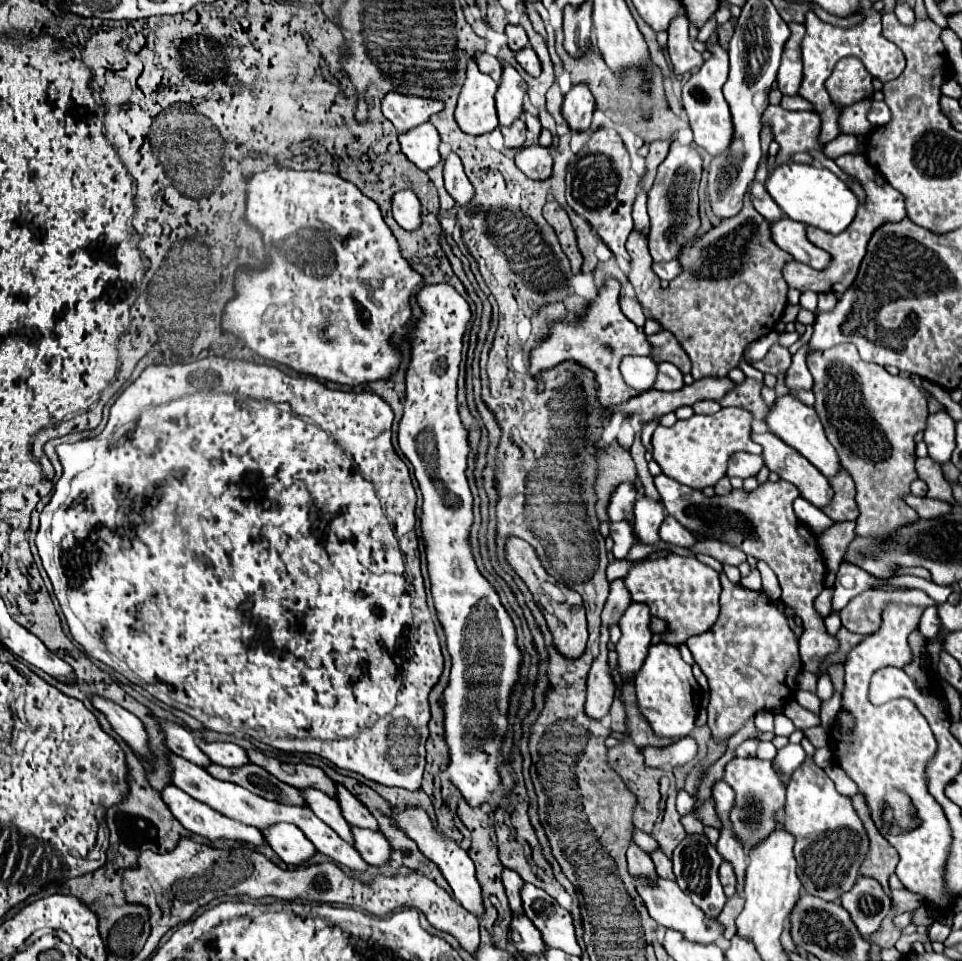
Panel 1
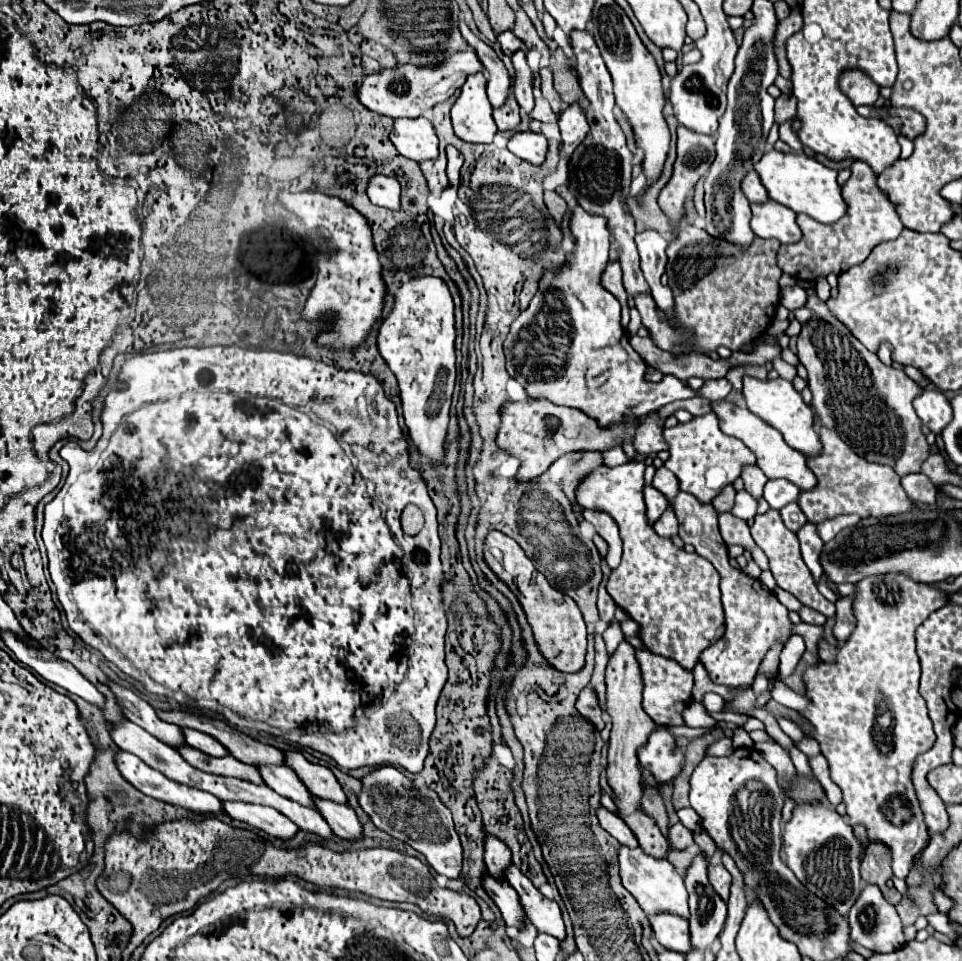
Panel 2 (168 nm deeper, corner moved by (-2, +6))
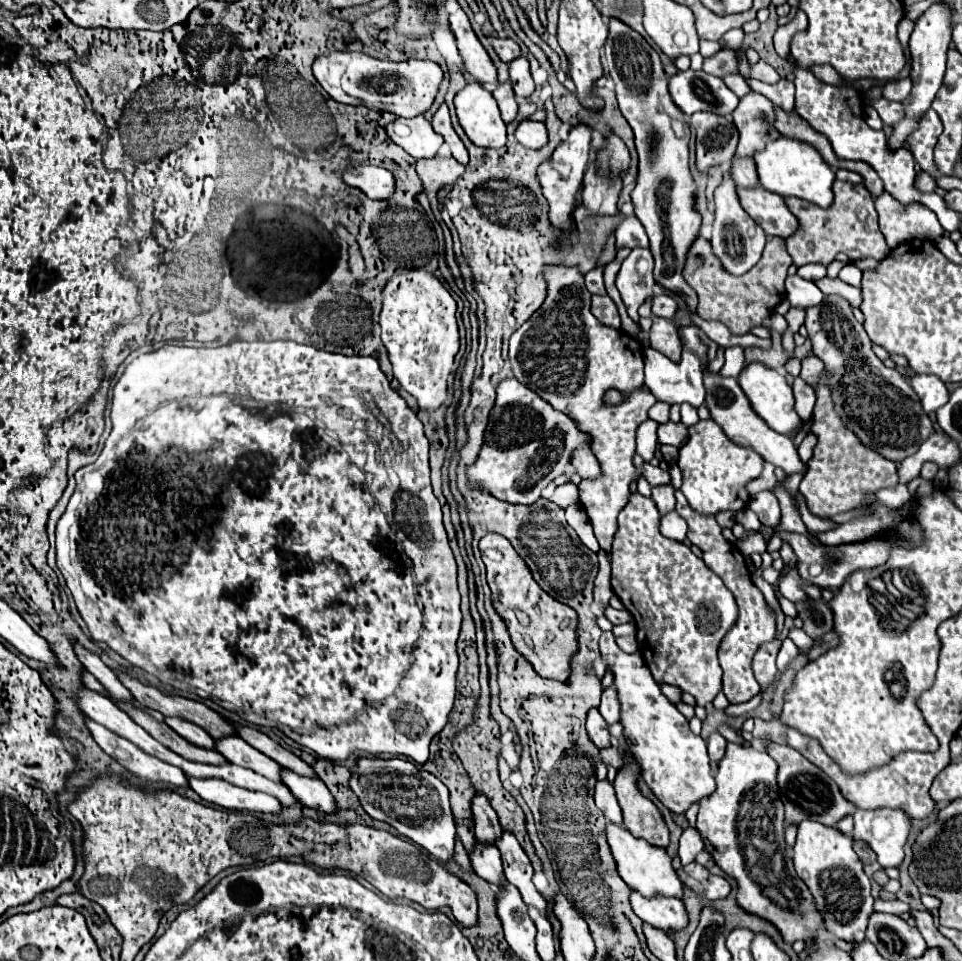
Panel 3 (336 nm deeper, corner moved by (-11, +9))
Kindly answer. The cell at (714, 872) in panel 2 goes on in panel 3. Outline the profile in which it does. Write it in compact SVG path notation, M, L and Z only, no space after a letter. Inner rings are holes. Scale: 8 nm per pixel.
M719 875L709 877L709 885L707 885L707 893L705 893L707 899L711 899L711 901L725 899L729 893L731 893L731 885L725 877L719 877Z

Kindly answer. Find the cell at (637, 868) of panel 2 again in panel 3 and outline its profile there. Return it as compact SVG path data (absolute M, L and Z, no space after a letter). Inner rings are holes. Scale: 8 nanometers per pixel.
M613 823L607 825L607 839L609 839L609 847L613 851L613 857L617 861L619 875L633 891L637 891L645 897L663 895L663 897L683 899L683 883L671 865L671 857L667 855L667 851L663 847L649 845L649 841L637 839L627 829L617 827Z

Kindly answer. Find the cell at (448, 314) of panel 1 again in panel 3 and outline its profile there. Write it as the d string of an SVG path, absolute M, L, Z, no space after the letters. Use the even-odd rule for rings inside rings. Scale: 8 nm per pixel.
M409 271L395 275L383 289L383 311L381 311L381 339L393 365L393 375L405 391L409 391L419 405L419 411L435 411L447 397L447 379L453 371L453 361L459 351L459 327L457 327L457 303L445 285L431 273Z

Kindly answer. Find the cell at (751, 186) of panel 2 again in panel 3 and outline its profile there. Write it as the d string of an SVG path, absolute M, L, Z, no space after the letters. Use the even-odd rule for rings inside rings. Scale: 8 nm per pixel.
M733 159L731 161L731 171L735 177L735 183L739 187L759 187L759 179L757 179L757 167L753 163L753 159Z

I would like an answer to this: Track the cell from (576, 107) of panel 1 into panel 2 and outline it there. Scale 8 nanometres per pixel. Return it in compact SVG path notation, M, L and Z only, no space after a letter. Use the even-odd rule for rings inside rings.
M572 104L564 110L564 114L558 120L560 134L562 134L562 146L560 150L570 158L570 154L576 150L576 146L586 138L588 134L588 122L582 114L578 104Z

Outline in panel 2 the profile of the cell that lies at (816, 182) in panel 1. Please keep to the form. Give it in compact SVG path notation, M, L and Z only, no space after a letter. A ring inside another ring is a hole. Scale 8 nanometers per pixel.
M778 150L764 152L764 156L756 162L754 170L758 172L760 182L764 184L768 196L774 202L788 206L794 212L804 212L824 224L838 222L846 214L846 202L844 202L844 198L840 194L840 186L836 182L838 172L822 166L814 158L806 156L804 152L800 152L800 154L794 154L794 152L784 154Z

